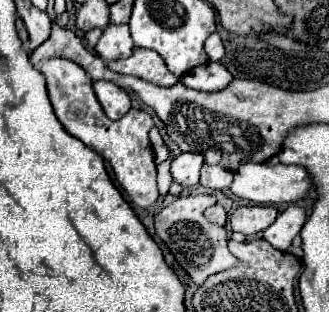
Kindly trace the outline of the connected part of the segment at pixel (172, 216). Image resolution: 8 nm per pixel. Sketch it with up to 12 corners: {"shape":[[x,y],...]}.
{"shape":[[212,194],[180,196],[158,238],[200,286],[238,264],[228,232],[204,218]]}

